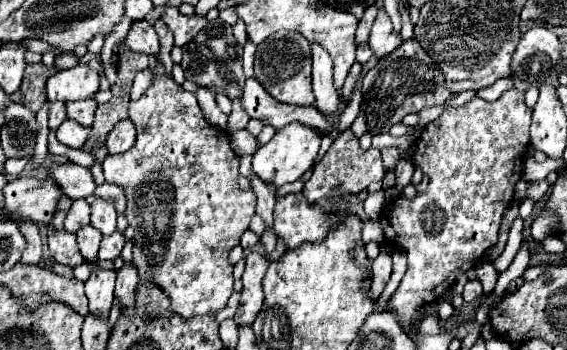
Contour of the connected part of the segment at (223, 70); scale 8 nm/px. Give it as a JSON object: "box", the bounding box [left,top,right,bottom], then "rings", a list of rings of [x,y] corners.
{"box":[182,21,250,131],"rings":[[[212,21],[208,23],[208,27],[204,27],[204,31],[200,31],[200,35],[196,35],[196,39],[192,39],[190,43],[186,43],[182,47],[184,51],[184,59],[182,59],[182,69],[186,73],[186,77],[194,83],[198,83],[200,87],[208,87],[214,93],[224,93],[226,97],[232,99],[232,113],[228,115],[228,123],[226,123],[226,131],[238,131],[244,129],[246,123],[250,121],[248,113],[242,107],[242,93],[244,93],[244,71],[242,71],[242,45],[238,45],[238,41],[232,35],[232,27],[224,25],[222,21]]]}

